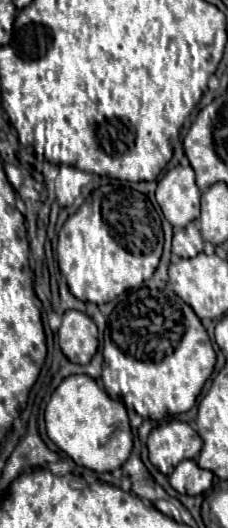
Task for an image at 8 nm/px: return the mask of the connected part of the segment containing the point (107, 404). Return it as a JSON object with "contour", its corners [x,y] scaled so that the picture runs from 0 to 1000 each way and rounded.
{"contour":[[[373,708],[294,712],[241,735],[197,773],[197,803],[224,837],[303,860],[329,879],[408,894],[496,894],[531,886],[583,848],[583,822],[566,792],[548,792],[548,769],[487,758],[469,742]]]}

